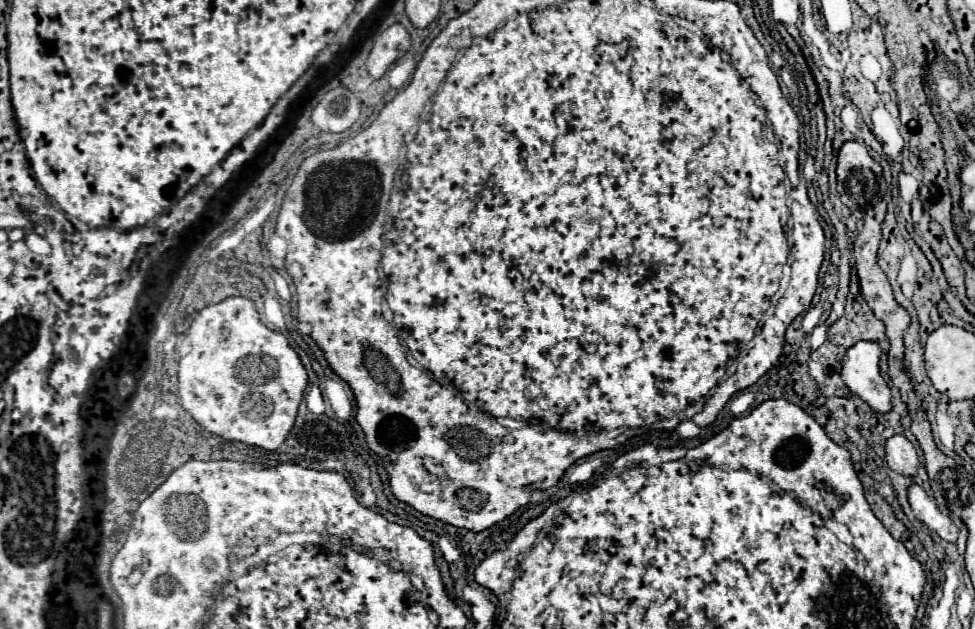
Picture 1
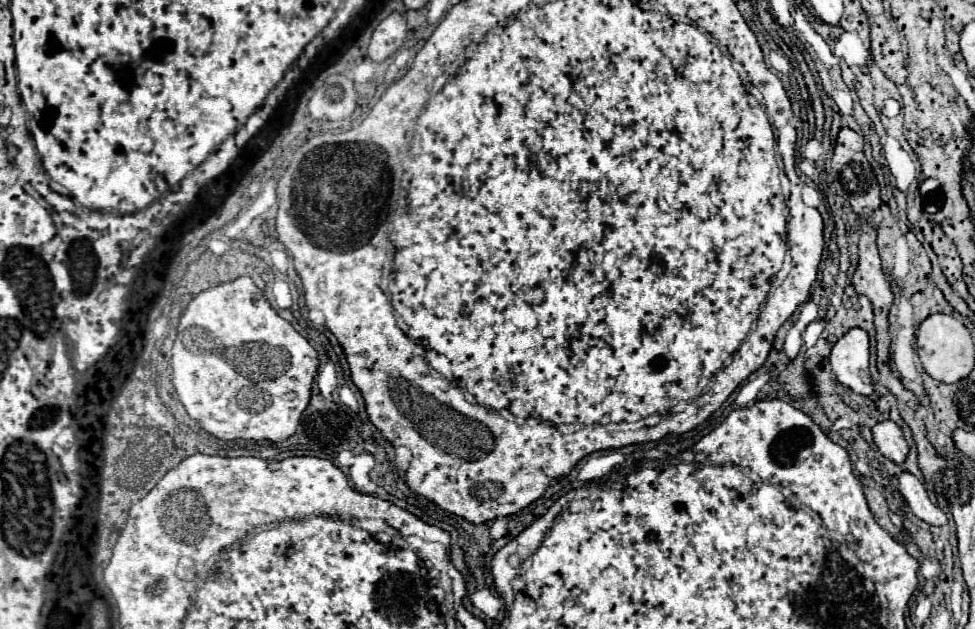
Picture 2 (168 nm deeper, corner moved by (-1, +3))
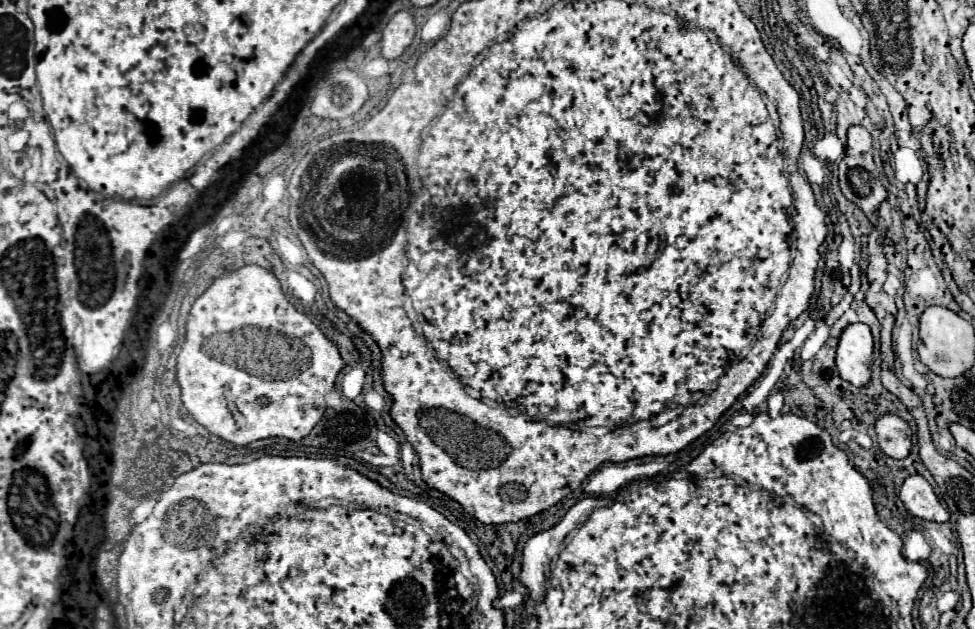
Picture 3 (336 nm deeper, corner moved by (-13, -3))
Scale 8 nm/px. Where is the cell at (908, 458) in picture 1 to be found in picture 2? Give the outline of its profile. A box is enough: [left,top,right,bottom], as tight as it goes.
[872,421,910,465]

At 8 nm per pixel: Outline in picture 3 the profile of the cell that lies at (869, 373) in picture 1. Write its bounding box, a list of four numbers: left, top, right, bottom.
[836,323,872,385]

